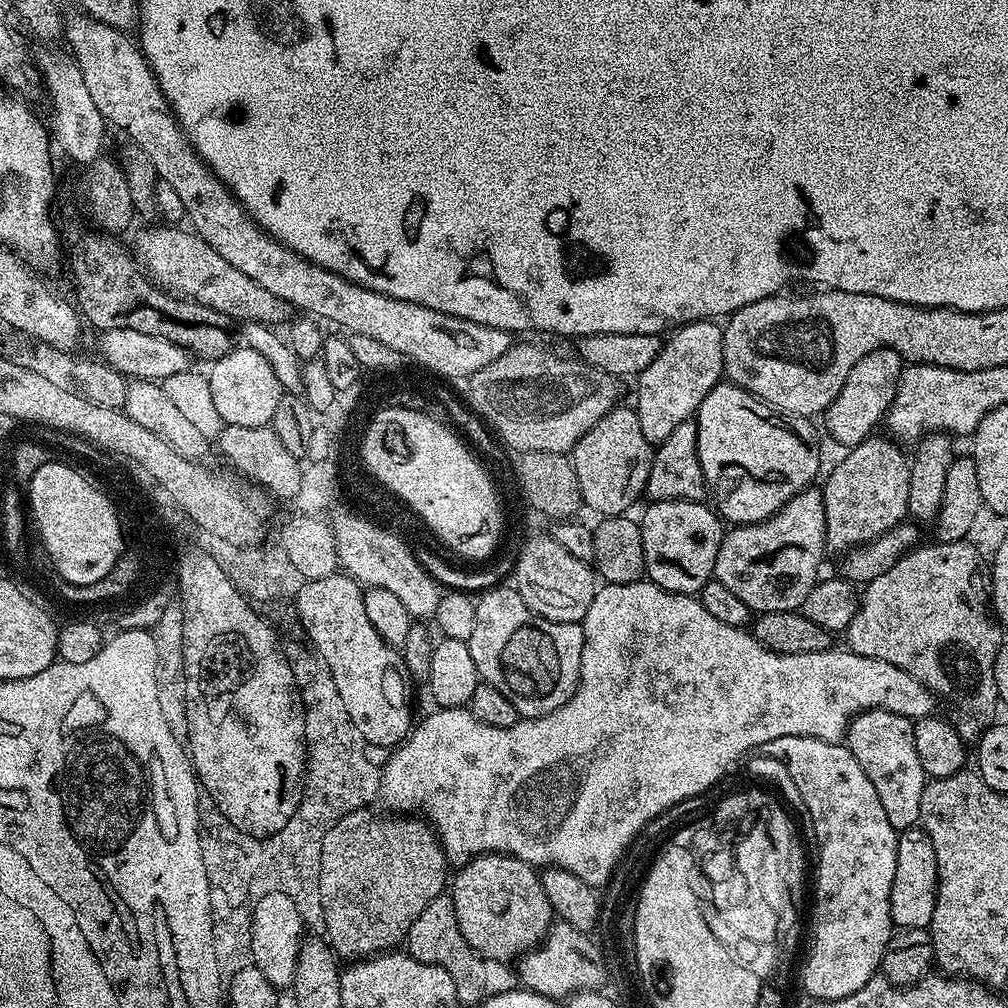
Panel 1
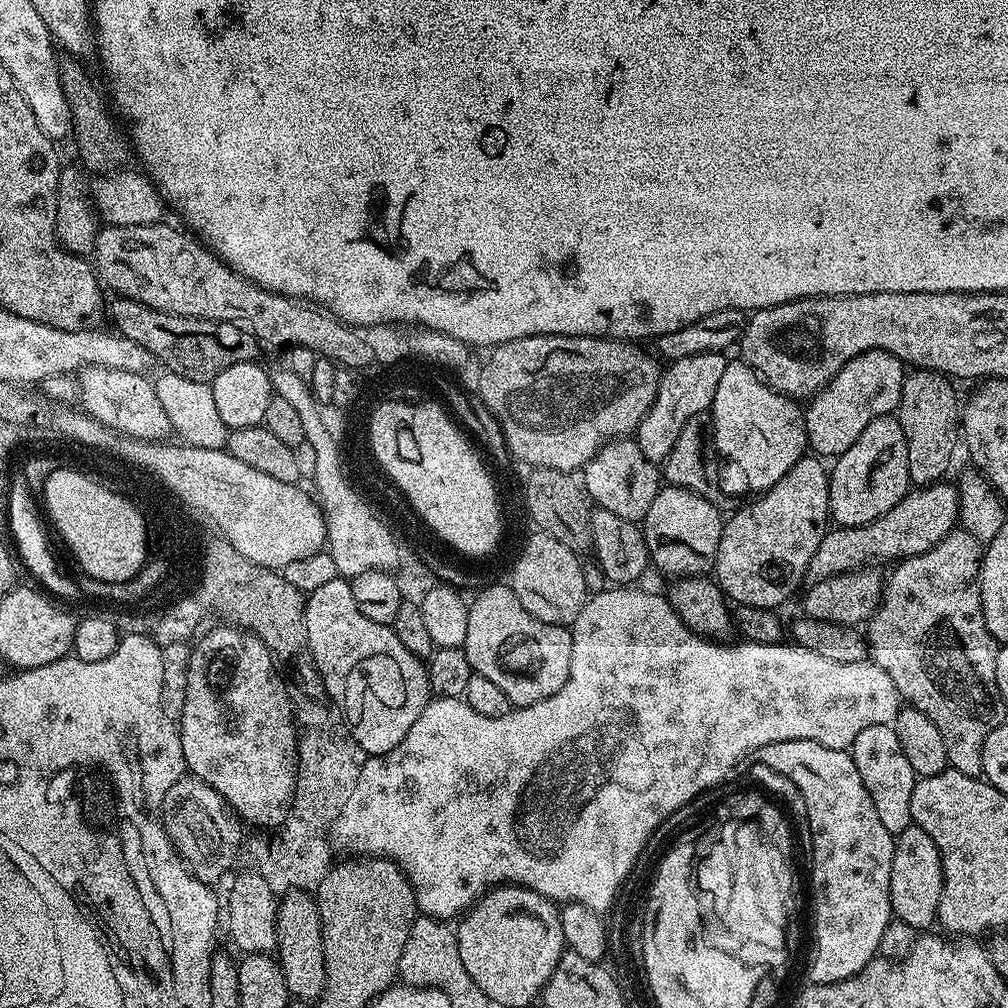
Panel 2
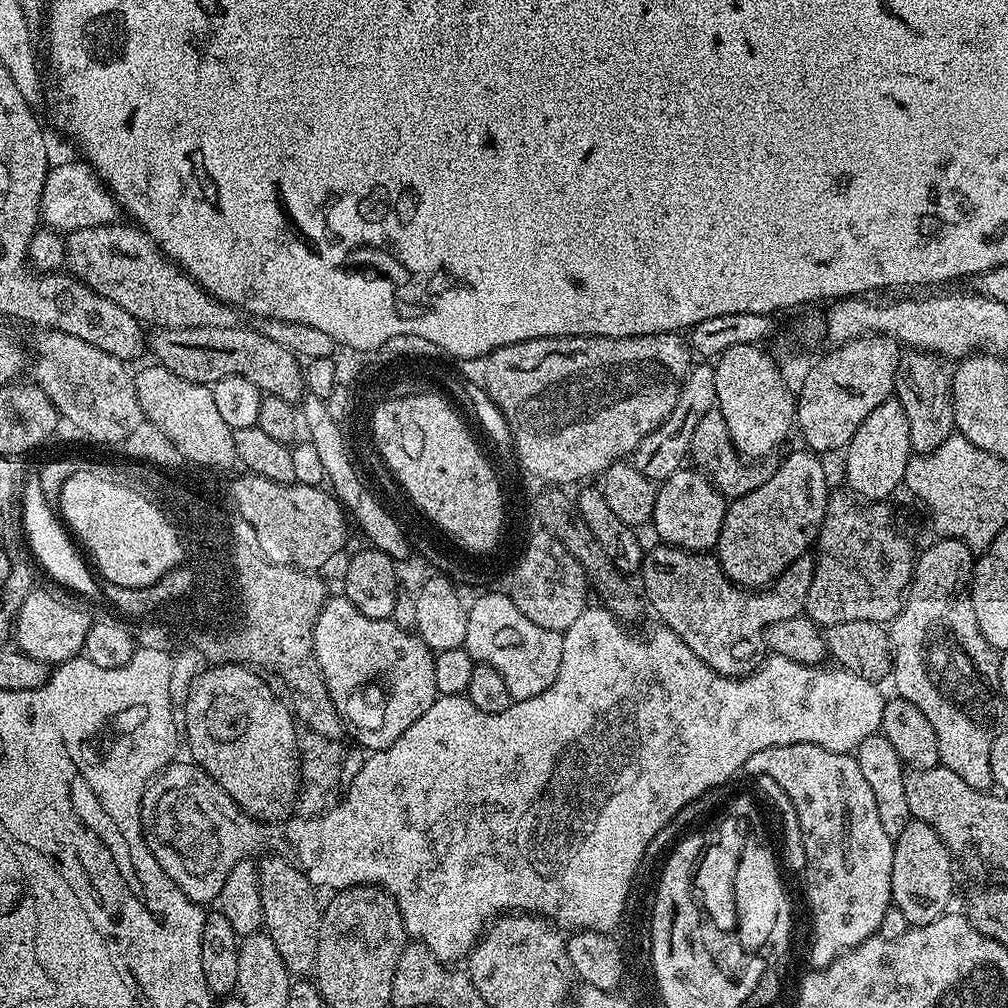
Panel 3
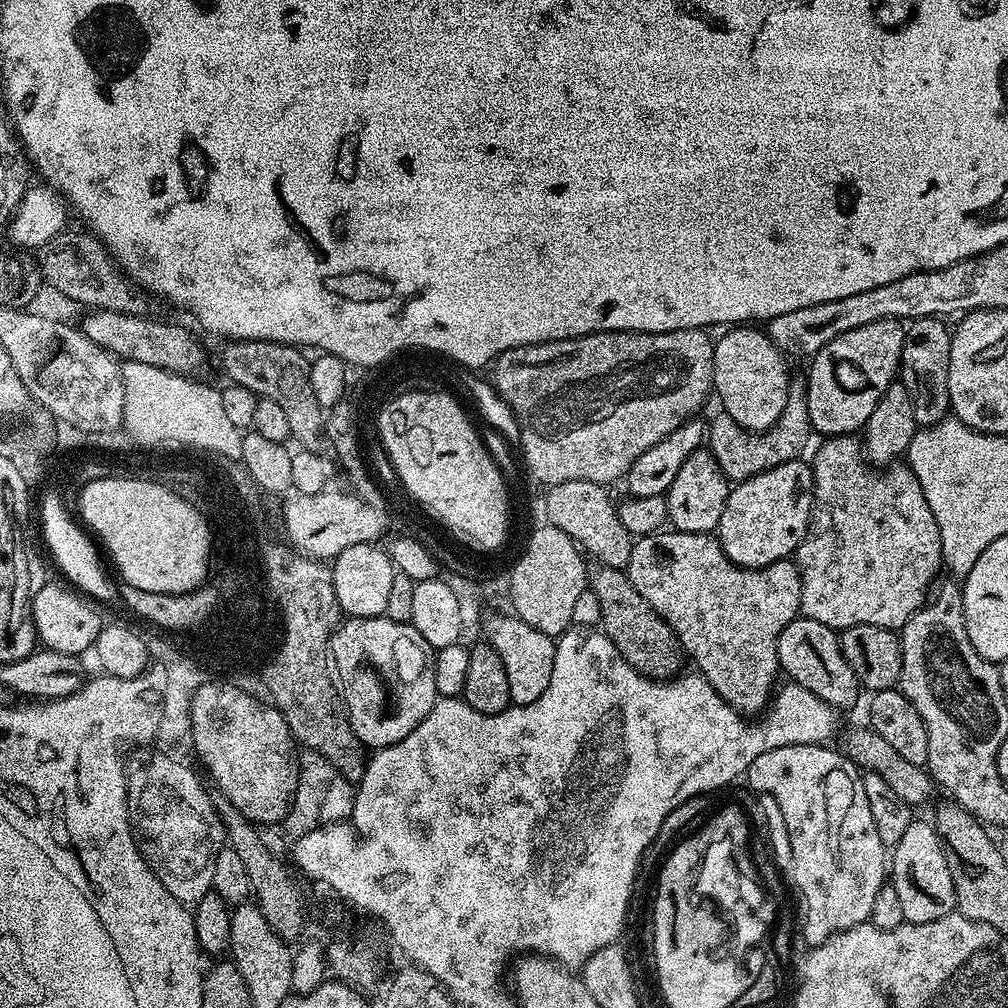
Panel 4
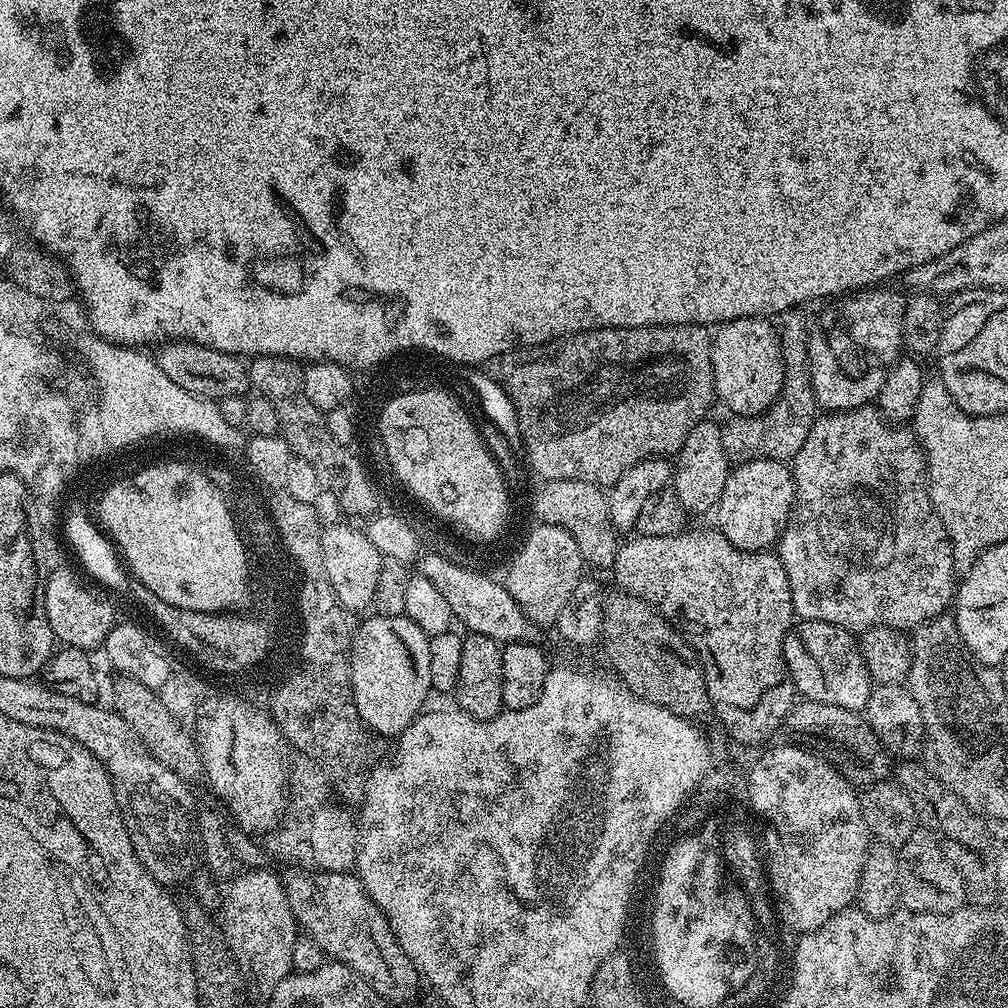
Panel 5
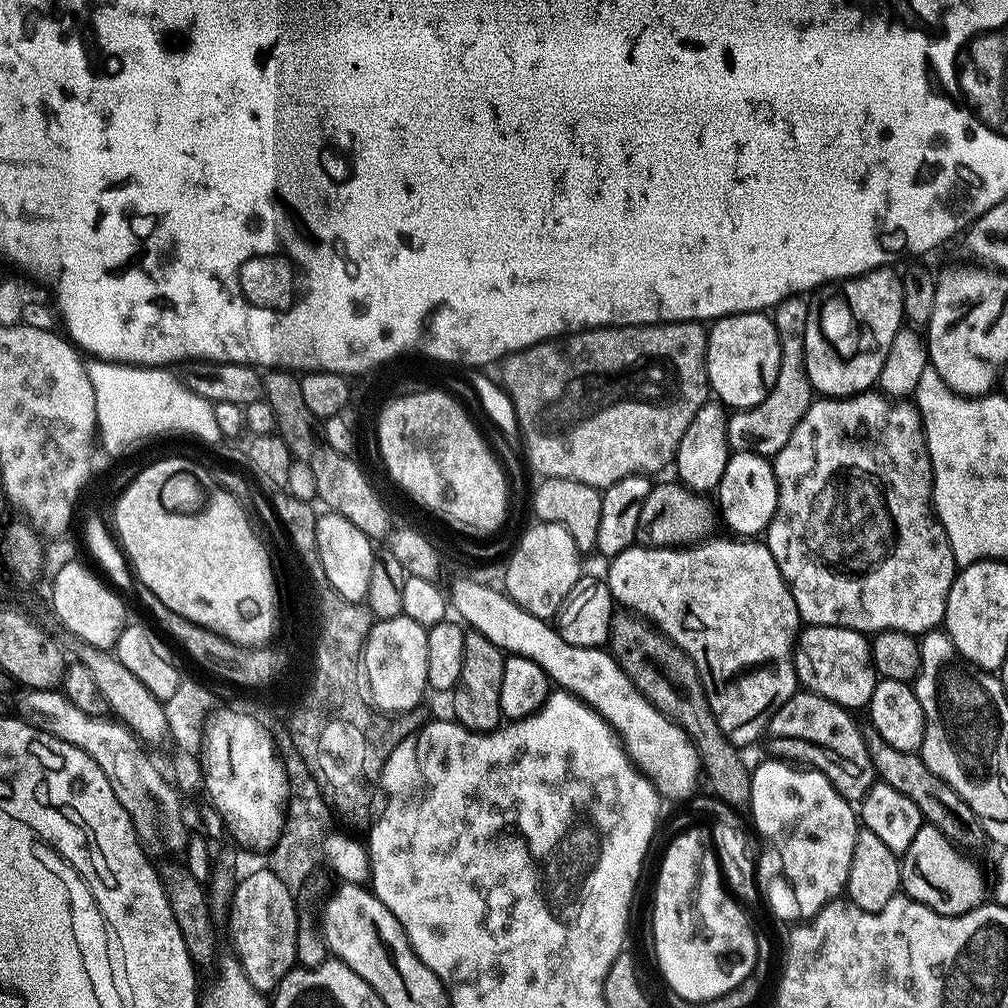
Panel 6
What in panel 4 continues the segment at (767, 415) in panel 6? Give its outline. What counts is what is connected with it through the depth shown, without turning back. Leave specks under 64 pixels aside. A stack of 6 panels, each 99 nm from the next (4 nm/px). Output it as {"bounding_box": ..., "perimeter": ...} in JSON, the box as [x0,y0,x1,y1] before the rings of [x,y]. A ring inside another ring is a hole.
{"bounding_box":[706,387,814,482],"perimeter":[[[789,387],[788,401],[774,426],[765,432],[752,432],[744,428],[734,418],[727,414],[719,414],[706,428],[706,447],[712,457],[718,462],[722,474],[729,481],[739,482],[754,474],[762,474],[774,466],[782,466],[782,462],[790,462],[801,455],[800,451],[808,444],[808,435],[813,435],[814,429],[810,422],[808,397],[803,387]]]}

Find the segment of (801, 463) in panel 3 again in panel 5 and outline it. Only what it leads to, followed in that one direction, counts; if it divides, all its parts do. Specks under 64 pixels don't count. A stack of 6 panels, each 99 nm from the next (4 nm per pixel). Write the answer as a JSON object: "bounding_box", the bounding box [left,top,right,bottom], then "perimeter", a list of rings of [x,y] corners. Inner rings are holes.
{"bounding_box":[715,460,796,552],"perimeter":[[[751,460],[736,464],[726,478],[722,498],[715,509],[719,532],[743,552],[763,552],[779,541],[792,518],[796,502],[796,483],[792,469],[783,460]]]}

